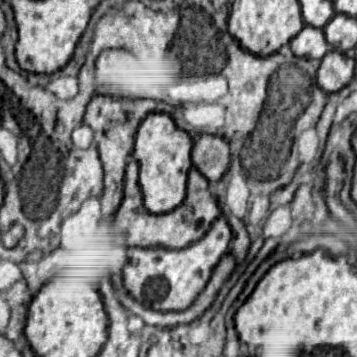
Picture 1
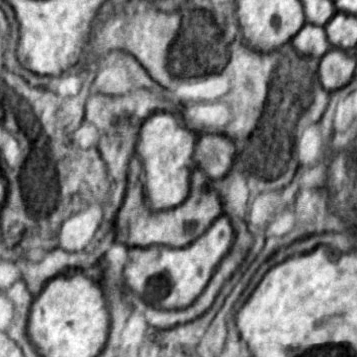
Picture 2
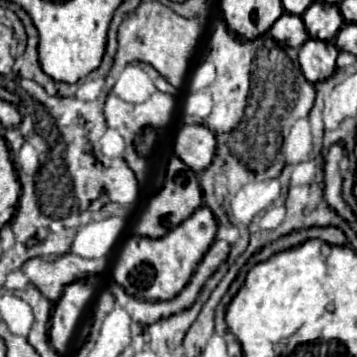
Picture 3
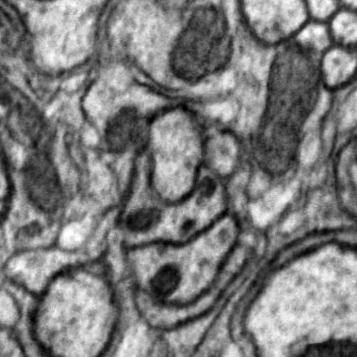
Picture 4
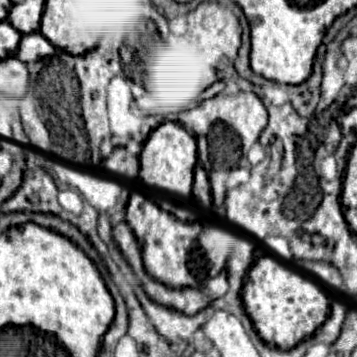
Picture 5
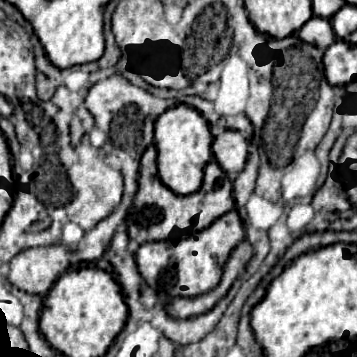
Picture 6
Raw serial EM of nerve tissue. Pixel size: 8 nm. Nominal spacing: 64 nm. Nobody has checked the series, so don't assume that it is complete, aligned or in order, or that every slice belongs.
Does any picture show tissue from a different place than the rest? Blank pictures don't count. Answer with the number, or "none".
none

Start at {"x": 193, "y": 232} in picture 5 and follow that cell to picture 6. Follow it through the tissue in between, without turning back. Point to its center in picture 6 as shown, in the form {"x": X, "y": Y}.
{"x": 184, "y": 269}

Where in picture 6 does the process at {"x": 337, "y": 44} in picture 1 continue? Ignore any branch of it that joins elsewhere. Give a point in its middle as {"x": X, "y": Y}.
{"x": 351, "y": 23}

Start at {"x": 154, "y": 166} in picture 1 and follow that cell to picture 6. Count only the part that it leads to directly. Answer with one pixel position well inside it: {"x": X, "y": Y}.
{"x": 184, "y": 139}

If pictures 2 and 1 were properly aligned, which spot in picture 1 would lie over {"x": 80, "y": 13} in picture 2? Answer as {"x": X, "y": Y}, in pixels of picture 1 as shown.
{"x": 80, "y": 13}

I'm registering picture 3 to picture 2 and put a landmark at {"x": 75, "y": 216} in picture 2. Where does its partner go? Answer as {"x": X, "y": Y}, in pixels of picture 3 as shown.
{"x": 94, "y": 223}

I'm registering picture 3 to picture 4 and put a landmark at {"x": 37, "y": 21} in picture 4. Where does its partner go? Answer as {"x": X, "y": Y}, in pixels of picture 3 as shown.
{"x": 52, "y": 26}

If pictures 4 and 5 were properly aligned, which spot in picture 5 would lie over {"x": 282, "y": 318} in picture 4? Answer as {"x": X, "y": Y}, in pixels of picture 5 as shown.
{"x": 80, "y": 305}

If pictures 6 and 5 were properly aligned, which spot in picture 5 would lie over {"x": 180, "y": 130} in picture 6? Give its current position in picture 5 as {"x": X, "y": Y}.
{"x": 167, "y": 148}

